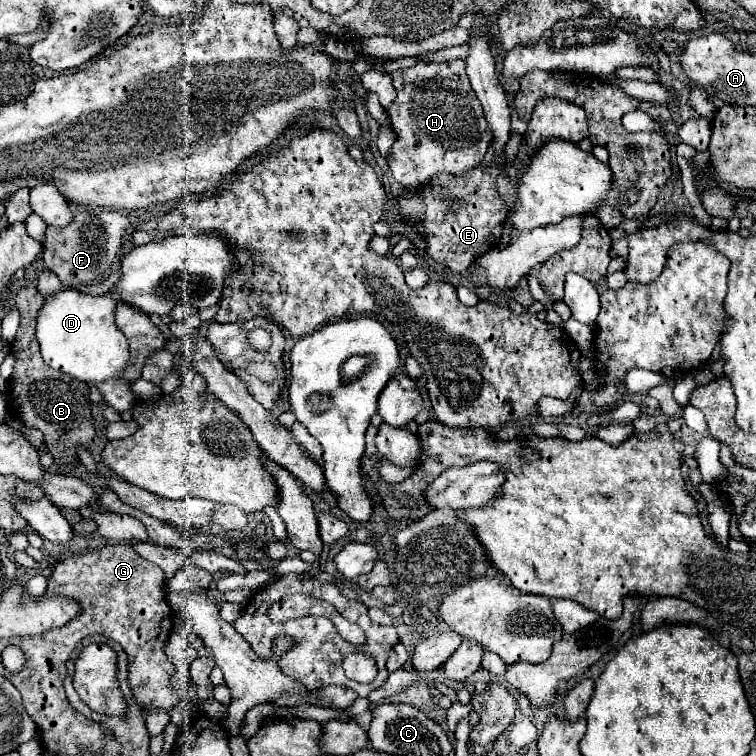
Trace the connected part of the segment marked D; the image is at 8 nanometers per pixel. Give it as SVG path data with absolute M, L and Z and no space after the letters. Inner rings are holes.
M62 289L54 293L54 297L42 305L36 323L36 339L40 343L44 361L52 369L88 385L122 379L122 373L130 361L130 353L126 337L114 323L114 311L116 305L112 299L108 299L108 295L90 297L74 289Z

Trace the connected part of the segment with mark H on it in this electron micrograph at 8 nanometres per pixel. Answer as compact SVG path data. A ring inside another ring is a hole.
M464 59L446 63L420 61L408 69L392 71L392 79L398 97L386 111L398 139L392 145L388 165L404 189L418 189L440 173L462 175L484 159L492 133L470 87Z

